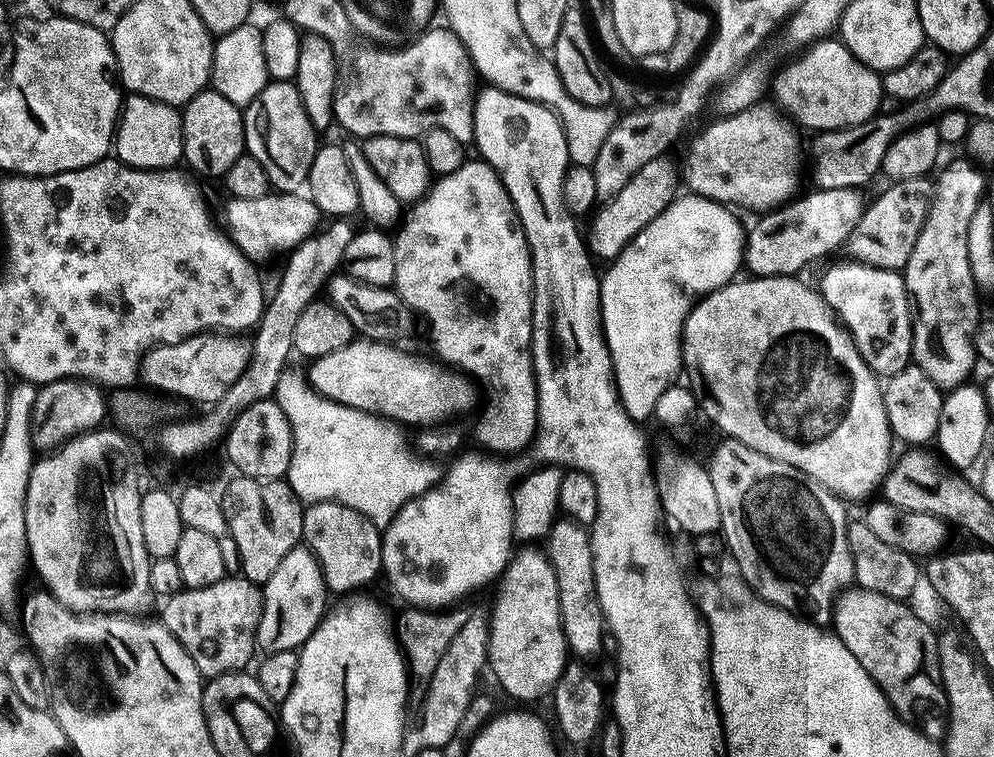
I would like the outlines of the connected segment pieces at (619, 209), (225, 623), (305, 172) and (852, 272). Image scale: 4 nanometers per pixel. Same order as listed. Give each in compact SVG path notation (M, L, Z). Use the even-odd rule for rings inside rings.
M668 158L646 162L646 166L642 166L642 170L638 170L638 174L634 174L634 178L630 178L630 182L622 186L620 193L614 199L601 203L598 211L591 217L592 229L586 232L586 244L591 255L597 261L614 261L620 251L672 203L677 195L676 180L678 184L677 169L676 172L672 169Z
M228 574L224 579L214 582L214 586L202 586L201 588L184 588L178 594L167 597L163 601L164 604L160 608L160 616L158 615L159 623L166 626L166 630L170 630L170 634L174 634L174 638L178 638L178 642L186 650L186 654L190 654L190 658L194 658L194 666L198 666L201 677L211 678L214 676L221 676L224 672L234 672L245 667L244 664L251 658L252 652L257 651L256 646L256 631L258 630L258 622L262 618L262 610L264 609L264 593L261 585L251 584L250 581L245 580L243 575Z
M273 80L265 86L243 109L244 113L244 147L247 155L253 156L266 172L269 185L277 193L299 193L308 183L310 166L314 162L314 154L318 147L317 131L312 127L306 110L302 106L302 98L298 94L295 83L291 80Z
M851 263L830 265L820 284L818 283L818 291L855 342L856 349L862 354L870 370L880 378L893 376L909 367L912 360L912 306L903 275L891 268L872 268L869 264Z

